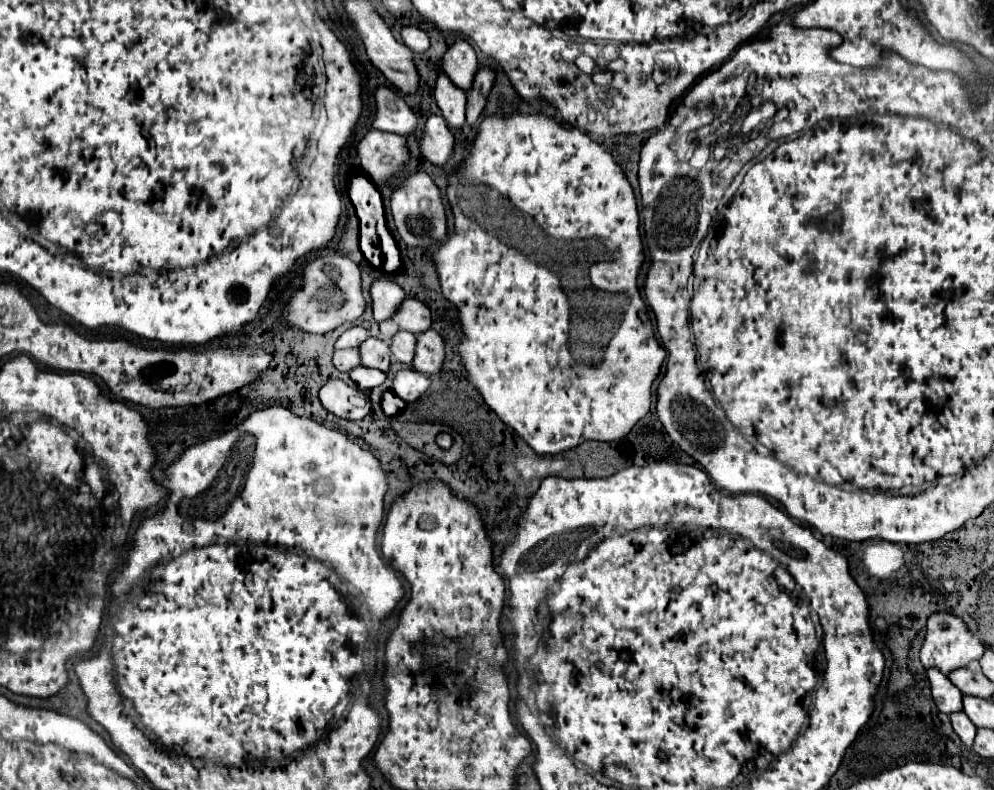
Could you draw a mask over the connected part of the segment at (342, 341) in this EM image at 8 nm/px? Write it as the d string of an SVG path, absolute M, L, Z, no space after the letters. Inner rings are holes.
M353 326L339 336L339 340L335 342L335 348L359 348L359 344L363 344L363 340L367 340L369 336L371 336L369 330L361 326Z

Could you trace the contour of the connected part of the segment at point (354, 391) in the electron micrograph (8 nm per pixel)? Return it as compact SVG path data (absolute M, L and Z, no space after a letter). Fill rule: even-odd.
M341 380L327 382L319 390L319 400L323 408L347 420L361 420L371 412L369 394L359 388L351 388Z

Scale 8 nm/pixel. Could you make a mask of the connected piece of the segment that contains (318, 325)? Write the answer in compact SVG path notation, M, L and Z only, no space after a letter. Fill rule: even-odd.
M321 256L309 262L303 270L303 288L291 296L285 320L311 334L327 334L343 322L355 322L367 308L361 290L361 270L347 256Z

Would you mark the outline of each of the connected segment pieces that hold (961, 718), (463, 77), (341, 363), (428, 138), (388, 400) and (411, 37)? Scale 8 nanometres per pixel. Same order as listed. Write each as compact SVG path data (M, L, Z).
M955 712L951 714L951 724L953 724L953 730L957 732L957 736L961 738L961 742L971 748L973 746L973 740L975 740L975 732L977 728L973 726L973 722L967 718L965 712Z
M459 40L455 42L443 56L443 72L451 78L451 82L461 90L471 90L471 80L475 80L475 72L479 70L475 50Z
M335 350L333 364L341 372L351 372L359 366L359 350Z
M429 116L421 142L423 158L427 158L437 166L445 166L445 162L453 154L453 148L455 148L455 138L447 128L445 120L441 116Z
M385 392L381 406L383 406L383 412L387 416L397 416L405 408L405 402L399 400L399 396L395 396L393 392Z
M403 28L401 38L403 38L405 46L411 48L413 52L427 52L431 46L429 36L421 28Z

